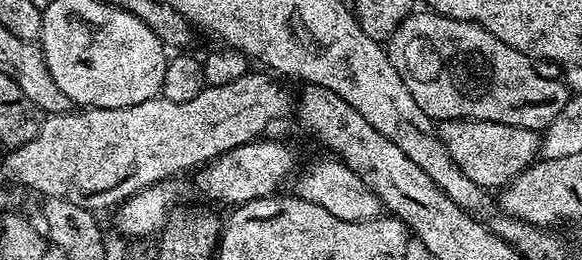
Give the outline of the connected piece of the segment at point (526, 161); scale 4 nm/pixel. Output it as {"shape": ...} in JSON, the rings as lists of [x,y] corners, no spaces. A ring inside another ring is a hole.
{"shape":[[[445,120],[439,125],[440,141],[446,146],[450,158],[478,186],[499,190],[535,164],[540,156],[540,132],[518,126],[506,126],[502,122],[481,120]]]}

